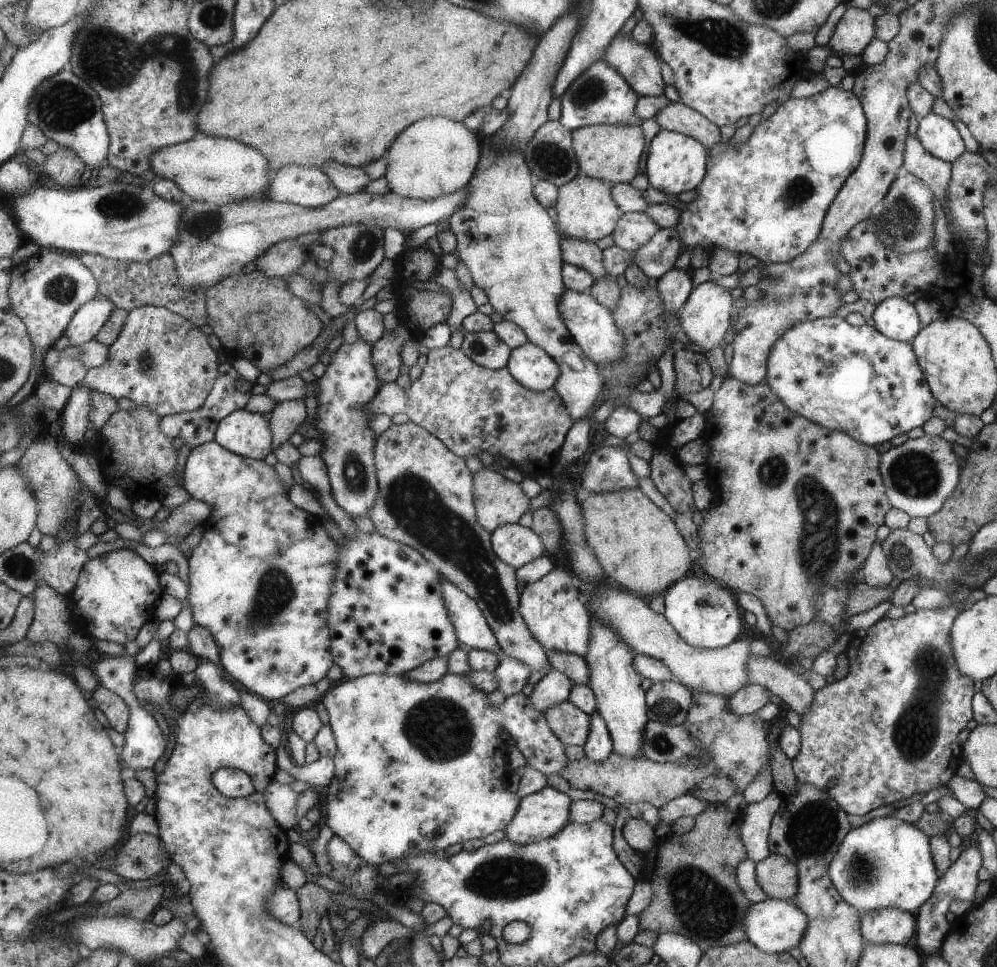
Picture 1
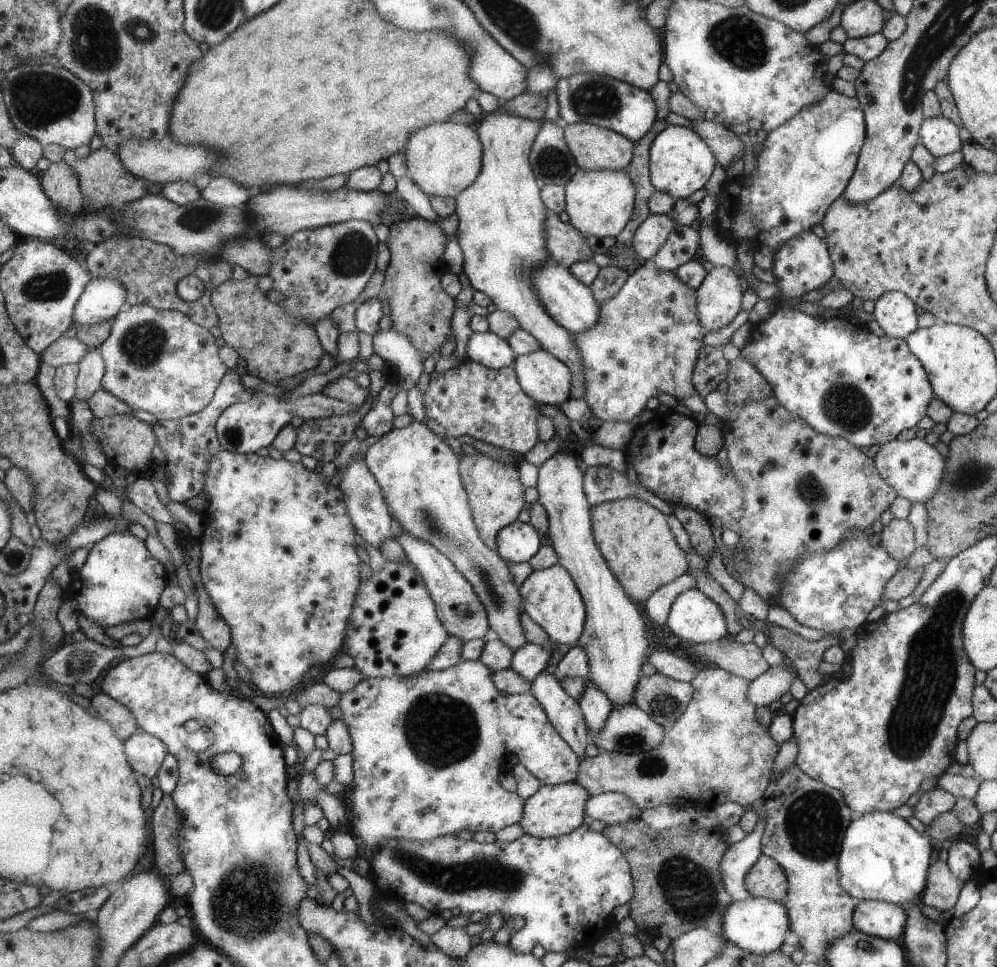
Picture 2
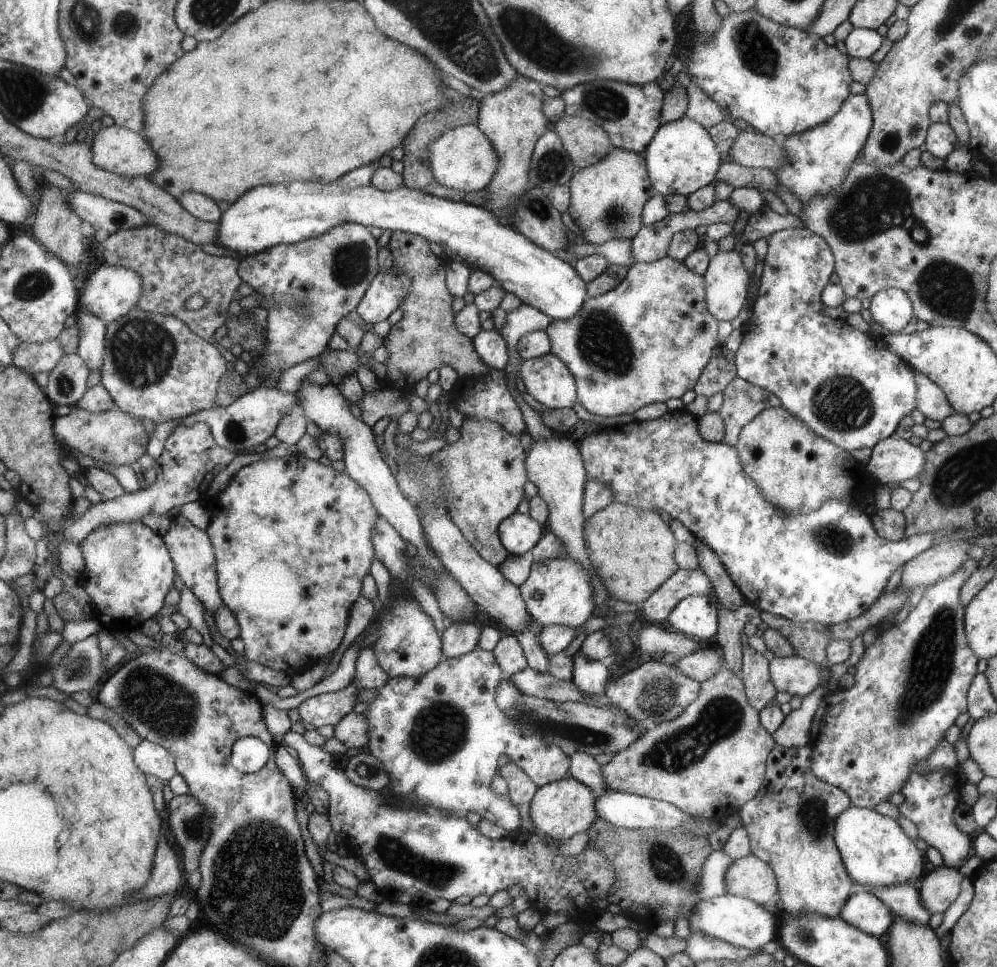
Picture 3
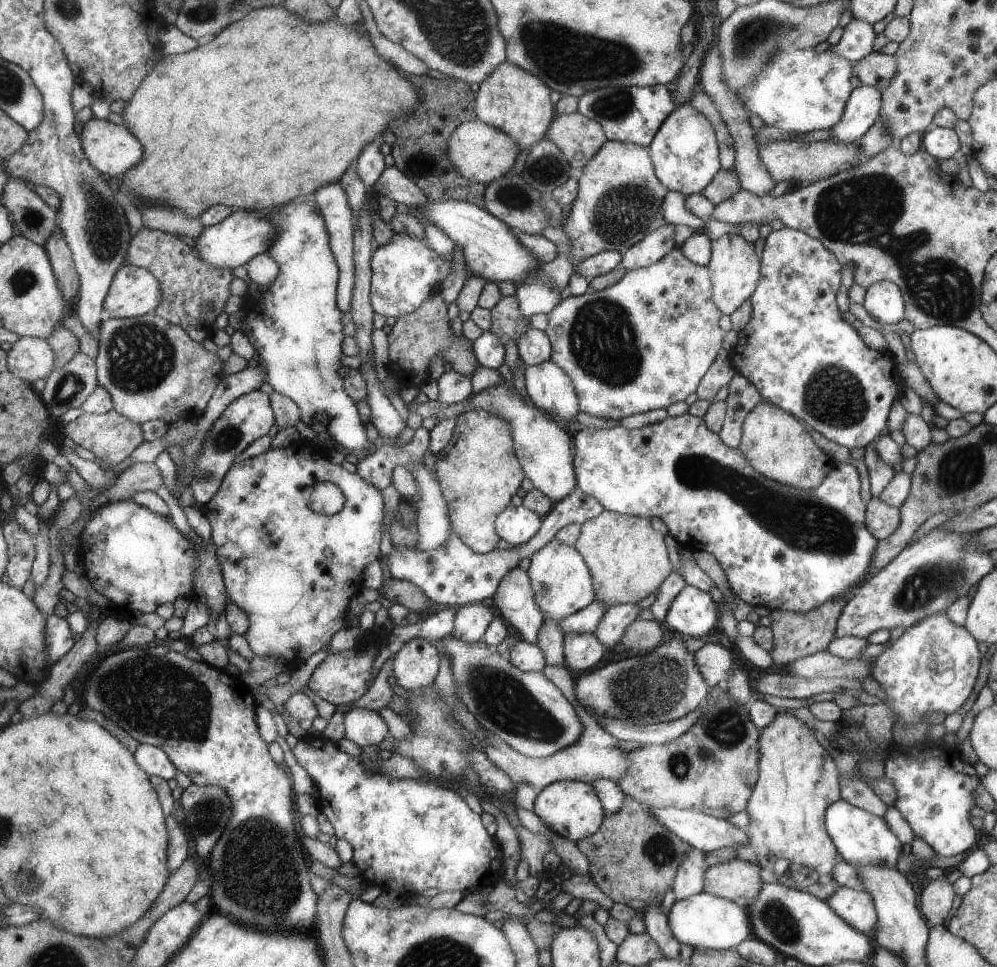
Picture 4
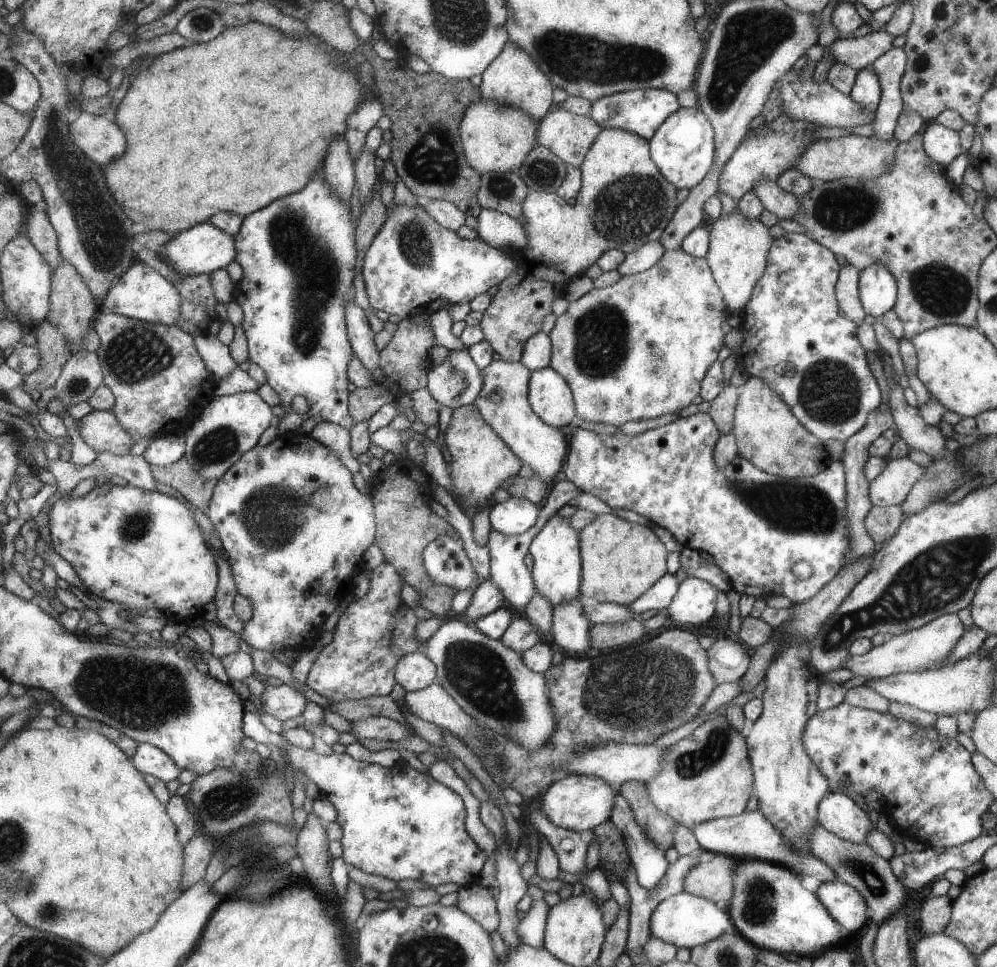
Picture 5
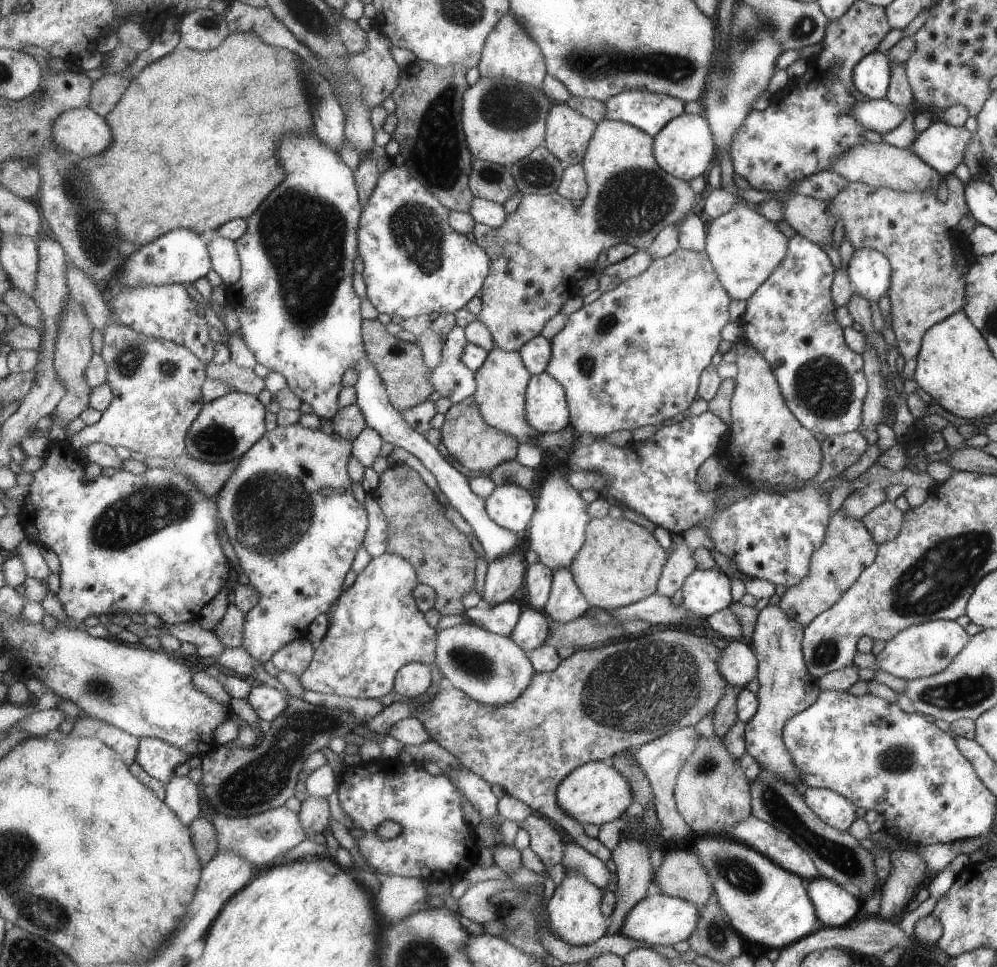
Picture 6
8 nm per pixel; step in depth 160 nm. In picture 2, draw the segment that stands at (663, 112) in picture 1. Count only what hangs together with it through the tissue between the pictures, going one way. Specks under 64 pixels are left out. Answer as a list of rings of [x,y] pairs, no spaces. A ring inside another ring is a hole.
[[[707,119],[691,121],[693,130],[705,140],[714,152],[717,162],[722,168],[727,168],[733,160],[743,154],[743,144],[735,133],[726,129],[724,125],[715,124]]]

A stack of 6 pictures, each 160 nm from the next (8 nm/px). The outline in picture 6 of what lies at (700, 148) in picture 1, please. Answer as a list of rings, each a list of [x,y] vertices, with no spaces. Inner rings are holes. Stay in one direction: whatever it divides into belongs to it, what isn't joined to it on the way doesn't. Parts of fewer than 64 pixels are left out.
[[[681,113],[675,119],[671,119],[665,124],[663,130],[652,136],[652,153],[657,164],[666,173],[687,182],[699,174],[705,174],[715,152],[713,150],[714,140],[711,140],[712,134],[709,134],[710,128],[707,128],[707,123],[701,114]]]

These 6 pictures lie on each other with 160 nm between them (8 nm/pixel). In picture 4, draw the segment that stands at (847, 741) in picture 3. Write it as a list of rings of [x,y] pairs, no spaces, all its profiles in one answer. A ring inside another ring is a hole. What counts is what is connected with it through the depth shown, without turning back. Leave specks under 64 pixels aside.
[[[943,612],[926,616],[912,627],[906,628],[889,648],[877,656],[870,676],[877,681],[885,696],[882,702],[896,712],[897,718],[894,724],[919,722],[919,718],[925,712],[943,711],[948,715],[957,710],[971,694],[973,682],[977,678],[977,668],[979,668],[977,643],[968,629],[953,624]]]

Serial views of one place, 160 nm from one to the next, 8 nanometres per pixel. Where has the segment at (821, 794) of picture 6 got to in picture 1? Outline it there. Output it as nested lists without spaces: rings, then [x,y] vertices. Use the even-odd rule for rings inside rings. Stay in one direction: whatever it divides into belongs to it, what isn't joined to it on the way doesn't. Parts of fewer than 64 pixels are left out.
[[[890,816],[876,817],[853,826],[844,836],[835,858],[828,864],[828,875],[841,898],[858,908],[861,913],[878,908],[895,907],[915,914],[915,910],[934,892],[934,886],[940,877],[932,860],[932,854],[929,854],[929,845],[929,837],[921,832],[916,824]]]

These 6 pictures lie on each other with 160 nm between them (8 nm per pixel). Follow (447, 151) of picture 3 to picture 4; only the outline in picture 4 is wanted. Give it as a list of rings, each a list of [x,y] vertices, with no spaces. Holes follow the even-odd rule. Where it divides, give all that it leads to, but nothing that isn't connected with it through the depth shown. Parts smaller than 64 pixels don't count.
[[[477,118],[465,121],[453,131],[449,154],[456,168],[455,174],[459,174],[461,179],[488,185],[495,179],[505,176],[515,166],[515,160],[521,150],[514,136]]]

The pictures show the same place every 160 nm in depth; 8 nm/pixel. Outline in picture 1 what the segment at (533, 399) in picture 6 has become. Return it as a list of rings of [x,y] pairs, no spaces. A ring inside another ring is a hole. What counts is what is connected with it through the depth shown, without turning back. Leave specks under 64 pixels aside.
[[[531,342],[512,349],[508,367],[518,381],[537,392],[553,388],[560,376],[556,361],[544,349]]]

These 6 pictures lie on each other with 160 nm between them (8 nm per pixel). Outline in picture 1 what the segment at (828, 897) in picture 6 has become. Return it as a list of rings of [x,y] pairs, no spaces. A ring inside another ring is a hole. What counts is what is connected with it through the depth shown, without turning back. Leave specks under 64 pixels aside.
[[[895,907],[861,913],[860,933],[864,942],[874,945],[907,944],[915,934],[914,914]]]

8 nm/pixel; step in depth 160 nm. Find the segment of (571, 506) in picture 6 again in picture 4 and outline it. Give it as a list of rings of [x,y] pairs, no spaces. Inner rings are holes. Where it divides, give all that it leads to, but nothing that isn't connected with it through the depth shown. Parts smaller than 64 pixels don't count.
[[[553,537],[540,549],[537,549],[537,552],[530,559],[532,565],[528,573],[536,592],[535,600],[543,618],[551,617],[555,620],[561,620],[565,616],[581,610],[595,599],[591,570],[574,545],[562,543]]]

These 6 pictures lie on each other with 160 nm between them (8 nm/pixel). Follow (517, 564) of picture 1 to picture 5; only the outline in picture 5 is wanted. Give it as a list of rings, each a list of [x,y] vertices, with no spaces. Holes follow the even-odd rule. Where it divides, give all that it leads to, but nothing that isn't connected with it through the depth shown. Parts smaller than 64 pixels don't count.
[[[512,496],[507,502],[499,502],[491,506],[492,528],[507,536],[521,536],[537,525],[539,515],[537,510],[537,504]]]

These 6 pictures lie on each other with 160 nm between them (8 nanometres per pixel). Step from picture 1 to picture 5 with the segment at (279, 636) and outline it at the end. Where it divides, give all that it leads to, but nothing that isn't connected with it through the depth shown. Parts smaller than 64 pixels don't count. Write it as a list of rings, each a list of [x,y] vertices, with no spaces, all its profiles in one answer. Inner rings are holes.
[[[300,432],[285,433],[278,436],[274,442],[265,447],[254,447],[236,464],[233,464],[233,467],[218,482],[207,516],[210,518],[215,532],[222,541],[224,551],[229,556],[227,561],[232,569],[237,593],[245,596],[245,598],[249,598],[253,602],[253,618],[245,624],[242,631],[242,640],[255,649],[267,651],[272,654],[279,652],[279,650],[285,650],[285,648],[298,648],[307,651],[318,644],[318,640],[321,638],[321,628],[325,620],[333,614],[333,610],[337,608],[337,605],[346,596],[346,593],[351,590],[351,584],[355,582],[355,577],[359,576],[362,571],[365,572],[367,570],[365,550],[376,541],[378,528],[376,504],[371,494],[361,494],[357,490],[351,470],[339,460],[339,456],[331,448],[327,448],[321,442],[317,442],[311,434],[304,435]],[[319,485],[331,486],[335,488],[335,492],[340,494],[340,501],[337,504],[333,504],[331,510],[317,510],[317,508],[311,506],[311,496],[317,492]]]

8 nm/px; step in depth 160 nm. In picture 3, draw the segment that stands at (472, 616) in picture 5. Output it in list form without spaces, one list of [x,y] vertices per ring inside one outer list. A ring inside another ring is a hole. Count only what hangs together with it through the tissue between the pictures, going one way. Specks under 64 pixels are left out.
[[[474,620],[447,624],[442,636],[444,658],[460,657],[473,652],[479,646],[482,630],[481,623]]]

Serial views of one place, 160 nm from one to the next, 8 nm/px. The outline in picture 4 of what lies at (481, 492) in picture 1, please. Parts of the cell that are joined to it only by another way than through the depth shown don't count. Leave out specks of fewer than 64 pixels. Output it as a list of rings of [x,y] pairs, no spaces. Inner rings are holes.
[[[475,409],[457,417],[452,437],[445,448],[435,454],[435,468],[443,494],[448,500],[454,531],[475,552],[490,553],[502,539],[496,529],[500,512],[512,504],[512,498],[521,483],[528,483],[521,461],[517,456],[511,425],[501,417],[483,409]]]

